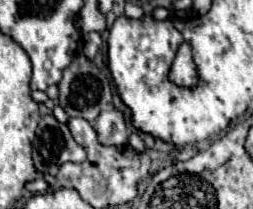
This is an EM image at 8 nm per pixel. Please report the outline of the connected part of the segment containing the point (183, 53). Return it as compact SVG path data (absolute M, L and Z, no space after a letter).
M183 43L175 55L175 61L169 69L169 79L181 87L197 85L197 67L191 57L191 45Z

